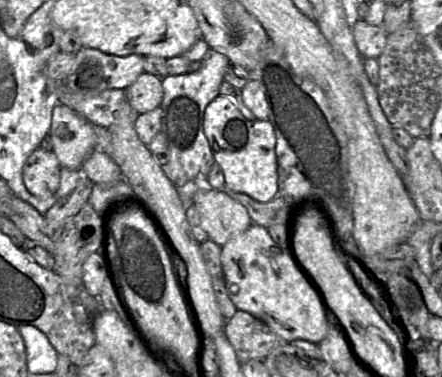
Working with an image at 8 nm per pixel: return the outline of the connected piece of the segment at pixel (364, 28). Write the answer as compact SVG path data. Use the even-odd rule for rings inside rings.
M358 19L353 24L352 31L356 47L364 59L378 58L381 55L388 36L381 25L373 26L365 20Z

